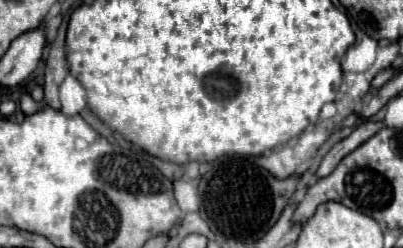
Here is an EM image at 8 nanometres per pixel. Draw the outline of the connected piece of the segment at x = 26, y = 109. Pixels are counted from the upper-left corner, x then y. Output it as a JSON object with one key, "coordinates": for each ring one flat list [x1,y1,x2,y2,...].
{"coordinates":[[23,94,23,96,21,96,21,102,19,102,19,108,23,110,23,114,33,114,33,112,41,110,41,108,43,108,43,104,35,102,29,94]]}

